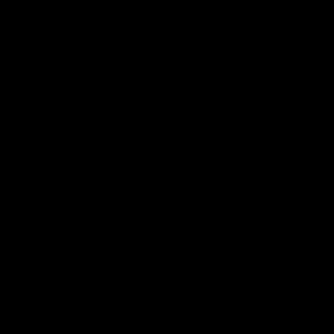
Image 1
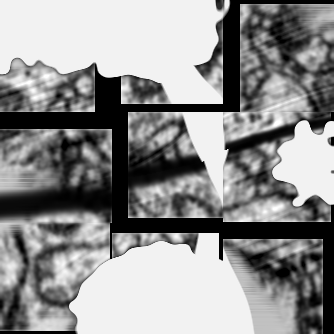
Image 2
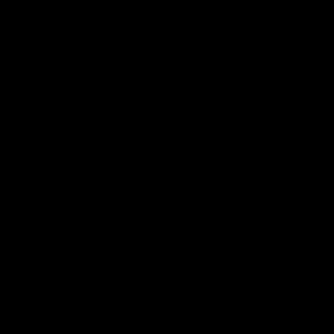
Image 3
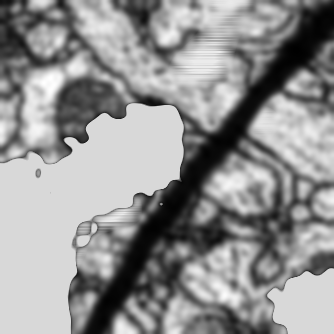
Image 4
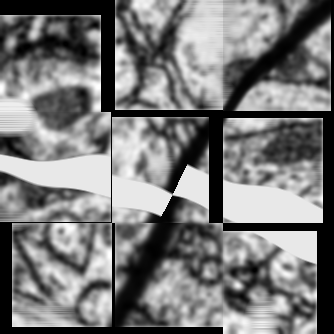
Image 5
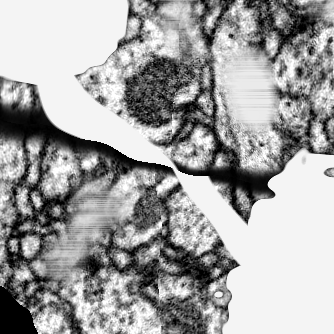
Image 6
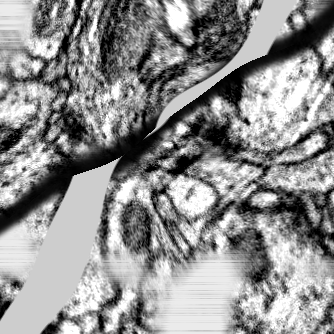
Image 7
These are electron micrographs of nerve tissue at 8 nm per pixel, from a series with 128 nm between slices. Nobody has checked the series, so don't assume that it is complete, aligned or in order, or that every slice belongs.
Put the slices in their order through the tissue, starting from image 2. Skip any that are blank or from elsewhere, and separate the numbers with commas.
2, 7, 5, 4, 6

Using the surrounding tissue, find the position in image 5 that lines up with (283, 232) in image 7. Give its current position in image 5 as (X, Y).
(69, 68)

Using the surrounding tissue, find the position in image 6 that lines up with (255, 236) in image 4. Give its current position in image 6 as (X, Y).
(154, 311)

